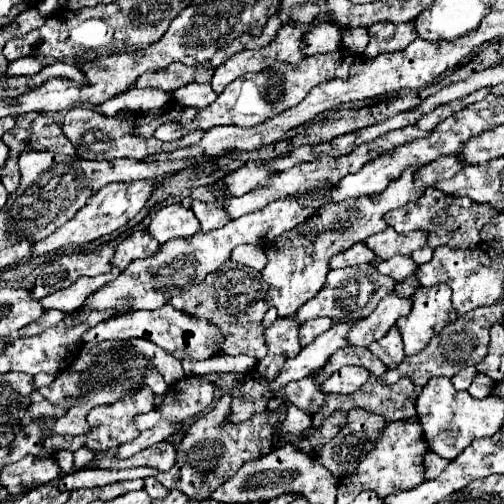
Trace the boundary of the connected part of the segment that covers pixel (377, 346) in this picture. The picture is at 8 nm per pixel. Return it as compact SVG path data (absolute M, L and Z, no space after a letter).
M396 325L378 341L374 341L368 347L388 369L400 365L404 361L404 345L402 345L402 333L396 329Z

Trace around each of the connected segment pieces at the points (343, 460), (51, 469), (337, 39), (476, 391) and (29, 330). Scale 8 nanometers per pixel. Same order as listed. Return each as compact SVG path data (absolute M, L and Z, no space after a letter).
M354 407L348 413L348 423L344 425L344 429L340 429L340 433L332 441L324 443L318 449L314 461L320 463L326 469L332 469L332 475L334 475L336 481L340 481L344 477L350 477L356 471L356 465L366 457L366 453L370 453L376 447L376 441L380 439L380 433L384 431L384 425L386 425L384 417L368 413L368 411L360 409L360 407Z
M24 457L18 463L12 463L2 469L2 483L10 489L12 495L18 495L22 489L32 489L40 483L50 483L60 477L60 467L52 457Z
M322 21L314 23L308 33L302 37L302 53L306 57L310 55L320 55L320 53L334 53L342 47L342 31L336 23Z
M478 373L478 375L474 377L474 381L472 381L472 385L468 387L468 393L470 393L472 397L476 397L476 399L488 397L488 395L492 393L492 389L494 389L494 383L486 383L486 381L488 381L488 377L482 375L482 373Z
M46 310L44 314L38 319L38 321L34 321L34 323L30 323L28 327L24 327L22 331L20 331L20 335L34 335L34 333L38 333L38 331L44 331L58 322L60 322L64 318L64 313L58 310Z

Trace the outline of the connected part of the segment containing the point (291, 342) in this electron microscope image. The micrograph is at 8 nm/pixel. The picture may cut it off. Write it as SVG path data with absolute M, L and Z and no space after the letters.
M276 319L268 329L266 329L266 345L268 353L256 363L256 373L266 379L274 381L278 377L282 365L286 363L288 357L296 357L300 353L300 343L298 343L298 323L294 319Z

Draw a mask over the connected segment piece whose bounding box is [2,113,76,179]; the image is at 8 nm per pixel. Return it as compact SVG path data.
M26 113L16 117L16 125L2 135L2 141L10 147L10 161L6 173L16 179L20 151L54 151L76 157L74 145L68 141L60 125L46 113Z

